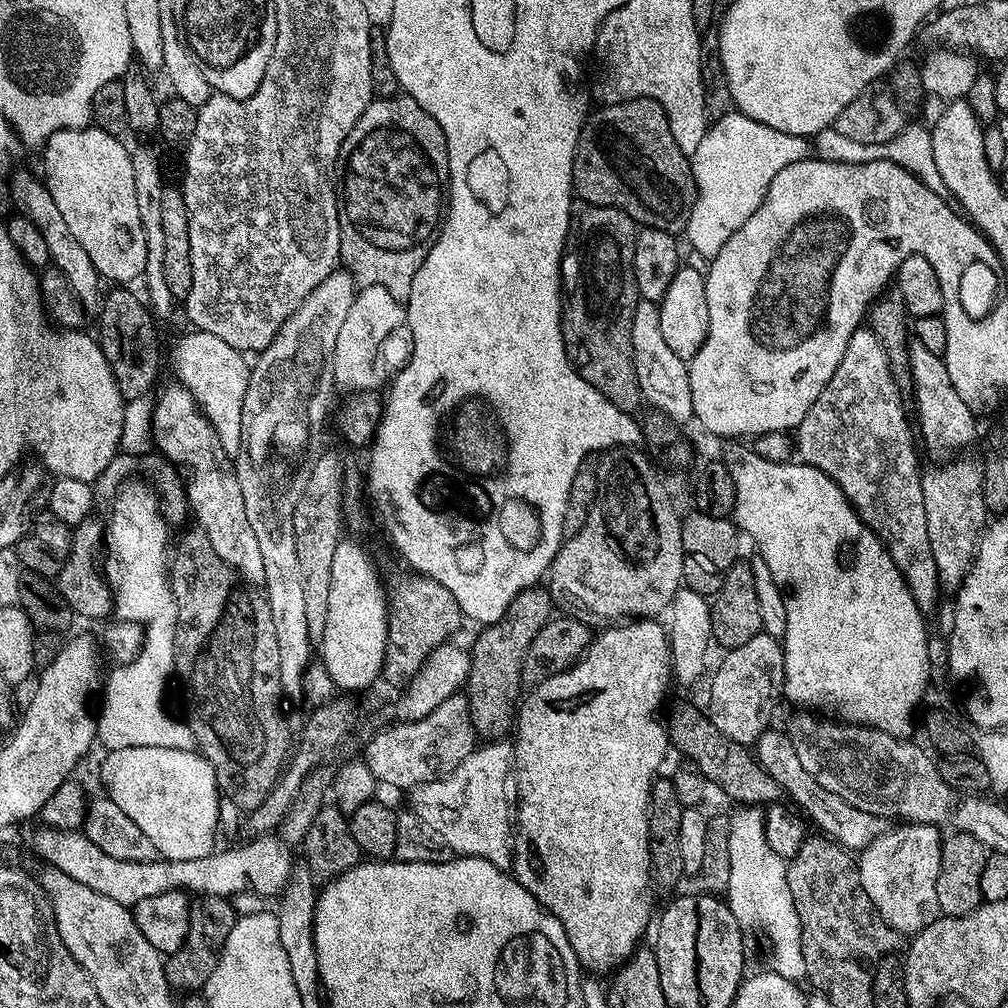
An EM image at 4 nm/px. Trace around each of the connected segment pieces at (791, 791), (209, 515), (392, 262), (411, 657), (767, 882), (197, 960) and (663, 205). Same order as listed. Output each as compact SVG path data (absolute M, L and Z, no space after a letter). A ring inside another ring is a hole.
M769 730L762 733L756 739L754 755L759 760L760 765L770 774L770 778L774 778L774 782L778 782L781 793L785 797L789 796L787 799L809 821L812 819L820 827L817 829L823 835L835 840L842 847L849 850L862 850L870 842L874 842L874 838L878 838L884 832L889 831L890 824L885 817L868 814L866 810L858 810L858 806L850 806L850 802L838 798L838 794L830 794L830 790L826 790L826 786L814 782L814 777L802 766L798 754L794 752L794 746L787 731Z
M179 383L172 384L169 388L159 389L160 397L156 400L156 405L152 408L152 436L156 439L156 444L160 447L159 455L165 461L173 465L189 464L192 469L186 476L186 495L191 513L195 516L195 523L204 529L206 538L210 538L210 546L214 546L214 554L226 562L236 571L239 579L252 586L263 585L266 578L266 569L262 562L262 549L258 546L258 538L254 535L254 529L250 526L249 519L246 518L246 506L242 503L242 489L238 487L238 478L233 461L224 451L226 445L218 438L211 420L204 415L204 409L192 397L193 389L188 386L181 386Z
M406 94L373 99L346 142L342 142L338 165L340 258L346 271L356 277L357 285L382 286L394 298L407 301L414 274L426 262L426 254L430 254L442 231L447 190L448 140L442 134L442 126Z
M407 574L393 582L387 589L388 597L388 641L384 655L383 679L403 686L423 666L429 654L439 646L447 644L460 628L462 613L454 594L446 590L429 576Z
M740 806L735 809L736 813L731 813L731 824L729 826L729 846L730 846L730 882L726 893L726 903L729 910L734 914L734 918L740 923L740 927L745 930L756 928L760 924L762 931L768 935L768 940L772 943L772 964L771 971L782 974L782 978L794 980L797 982L803 981L808 975L806 970L806 958L802 958L802 938L800 937L800 919L798 918L798 910L794 910L794 898L790 894L790 882L788 881L788 865L780 857L779 854L770 846L770 842L766 842L766 826L764 825L765 809L760 806Z
M222 896L196 898L189 903L190 926L186 942L182 942L182 946L164 960L169 986L177 993L192 994L203 989L210 974L214 974L214 966L218 966L218 958L226 946L226 938L230 938L230 930L234 930L238 915L237 909L232 909L228 904L231 903Z
M636 98L617 104L605 104L599 107L598 110L598 112L593 111L585 120L584 129L580 131L580 137L576 143L576 153L572 163L572 187L575 195L591 204L610 206L622 210L631 220L635 220L637 225L646 228L666 228L673 234L683 233L690 222L692 204L696 200L696 184L692 180L691 159L686 154L682 154L682 150L678 150L678 142L674 142L674 134L670 134L670 122L666 122L666 110L662 110L662 106L650 98Z

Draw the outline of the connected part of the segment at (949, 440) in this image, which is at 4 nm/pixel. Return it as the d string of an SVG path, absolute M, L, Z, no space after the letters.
M912 342L908 346L908 365L912 375L910 392L911 395L916 395L916 420L920 423L919 439L921 436L925 446L932 448L933 454L937 456L935 458L937 461L947 462L959 453L956 452L959 448L964 448L967 444L975 442L977 417L966 406L966 402L962 402L962 398L958 398L958 390L954 390L954 382L950 382L950 374L946 374L943 356L930 354L930 350L926 350L926 346Z

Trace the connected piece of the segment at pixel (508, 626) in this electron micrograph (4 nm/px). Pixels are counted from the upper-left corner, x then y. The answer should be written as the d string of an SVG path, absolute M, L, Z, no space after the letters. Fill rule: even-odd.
M533 586L522 590L514 602L506 606L506 614L493 624L483 625L476 641L470 644L472 661L466 695L472 725L481 741L503 740L513 731L518 705L522 700L522 662L526 658L526 650L530 650L530 642L538 638L538 630L553 619L552 611L552 595L547 587Z

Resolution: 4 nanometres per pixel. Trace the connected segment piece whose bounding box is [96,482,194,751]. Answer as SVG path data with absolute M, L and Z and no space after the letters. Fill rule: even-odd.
M136 482L125 483L124 487L116 493L114 499L111 501L112 513L106 516L106 527L104 530L104 538L102 541L102 575L111 591L114 593L114 608L116 604L115 615L122 620L134 620L137 624L144 627L144 648L138 654L138 658L134 658L128 664L122 664L113 667L113 672L106 676L106 683L102 688L102 696L104 692L104 713L99 713L96 722L96 734L97 737L105 740L106 745L112 748L120 747L170 747L174 750L186 751L193 747L194 741L192 739L192 732L189 730L187 723L183 719L171 716L170 713L164 709L164 687L168 684L168 676L173 675L174 661L176 659L176 647L174 646L174 638L176 637L176 600L172 597L172 585L170 583L170 540L168 544L168 528L170 529L169 521L165 520L162 511L162 505L158 499L157 493L153 491L147 483L144 484L132 484Z

